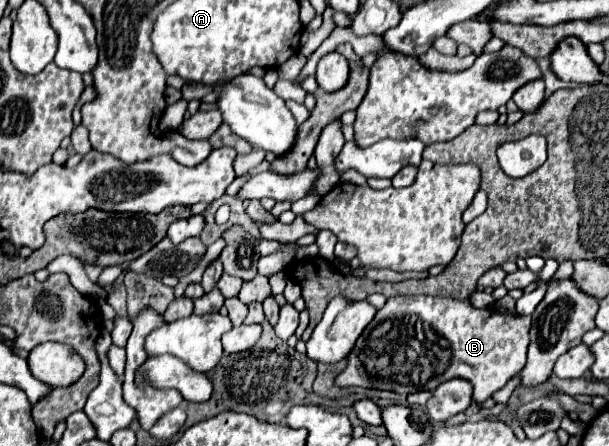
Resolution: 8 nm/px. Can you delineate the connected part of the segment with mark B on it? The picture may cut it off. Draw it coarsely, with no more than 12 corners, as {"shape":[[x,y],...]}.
{"shape":[[394,296],[336,386],[482,402],[526,364],[530,316]]}

